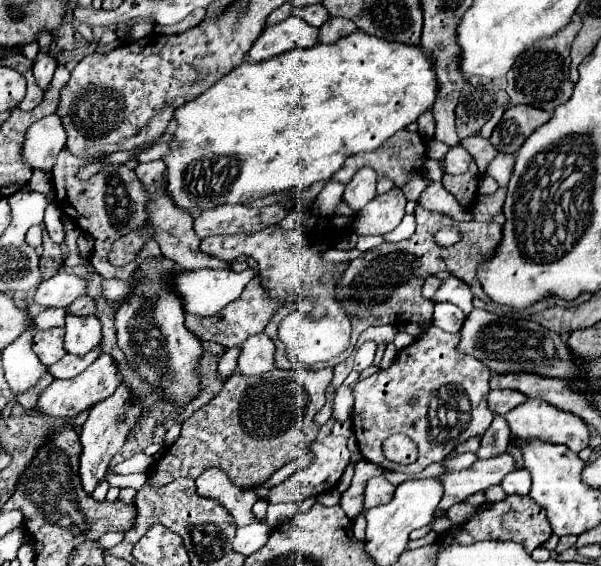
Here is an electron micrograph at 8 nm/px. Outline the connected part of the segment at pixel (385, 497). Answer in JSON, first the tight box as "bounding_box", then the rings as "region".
{"bounding_box":[365,476,395,510],"region":[[[377,476],[377,478],[371,478],[367,482],[367,488],[365,488],[365,506],[367,510],[369,508],[375,508],[375,506],[381,506],[381,504],[387,504],[391,498],[393,498],[393,492],[395,492],[395,486],[385,478],[385,476]]]}

